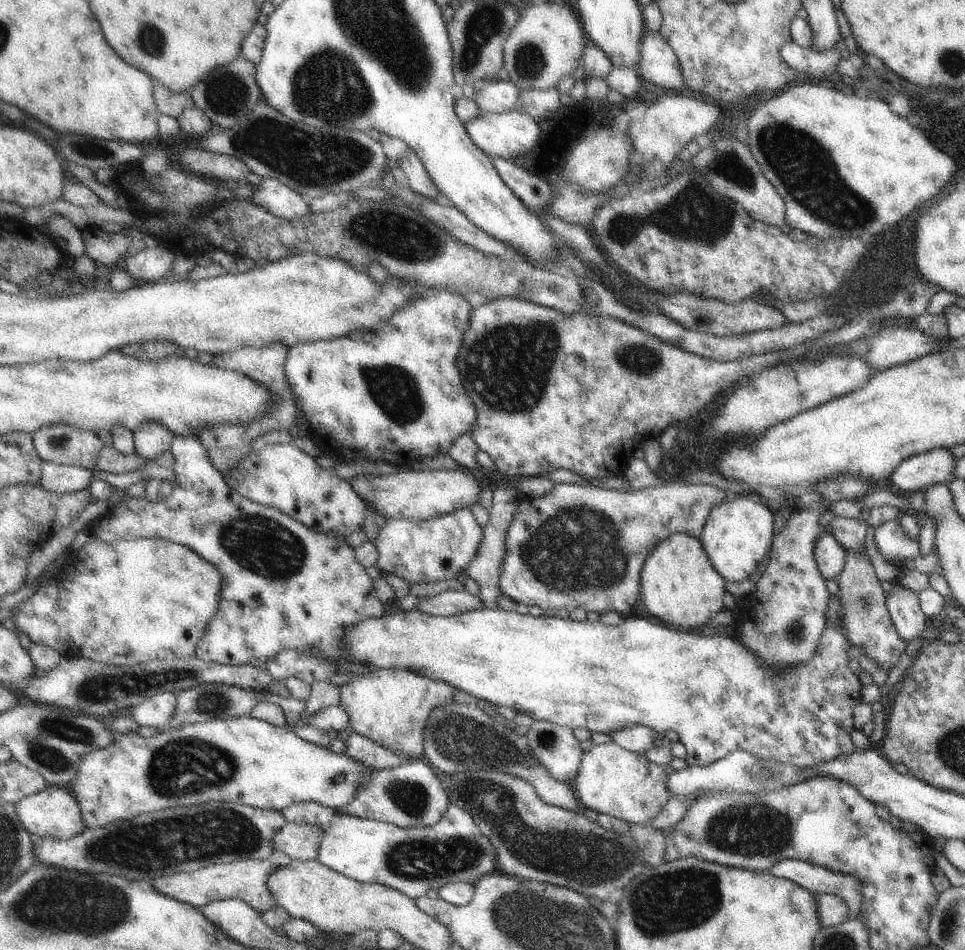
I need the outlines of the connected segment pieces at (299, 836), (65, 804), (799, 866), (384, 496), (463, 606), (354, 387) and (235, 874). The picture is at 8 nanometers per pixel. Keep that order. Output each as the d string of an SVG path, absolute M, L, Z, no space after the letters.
M286 822L272 838L272 846L274 850L284 852L291 860L317 861L324 832L325 826Z
M48 784L44 790L23 798L15 804L15 809L24 828L33 836L68 840L85 829L80 804L70 790Z
M794 859L784 860L766 872L776 878L788 878L813 893L840 896L848 902L850 918L856 918L856 914L859 914L862 906L862 882L850 874L838 874L824 866Z
M459 468L457 470L430 470L430 471L400 471L394 474L382 474L376 476L373 474L362 474L351 480L347 480L352 486L352 490L362 498L362 502L368 508L368 504L372 504L374 515L378 514L384 521L392 519L396 520L416 520L422 522L429 518L438 518L439 516L450 514L454 509L458 510L462 507L472 507L478 499L481 491L481 483L470 473L470 470Z
M446 590L436 596L421 597L416 608L435 617L449 617L483 606L482 599L468 591Z
M433 287L424 288L424 294L416 296L414 300L410 300L406 304L406 308L396 310L396 314L390 318L390 322L384 322L384 326L373 332L372 342L362 342L362 340L353 340L351 337L334 338L334 340L323 340L318 342L304 342L304 344L296 344L288 349L288 358L286 358L286 380L289 383L290 394L300 402L304 418L310 422L309 436L312 438L311 449L318 449L328 452L335 459L339 459L342 463L350 463L351 461L384 461L394 466L408 465L412 460L422 460L422 458L448 455L451 444L454 440L465 433L470 432L472 436L472 426L476 426L476 406L472 404L472 398L466 394L464 390L464 382L460 378L460 370L458 370L458 352L462 348L464 342L464 334L468 332L470 326L470 314L472 314L472 306L466 300L466 296L458 293L451 293L449 290L434 289Z
M270 858L266 860L236 860L230 864L210 864L210 866L200 868L194 872L182 872L174 876L156 876L152 881L152 886L156 892L174 898L178 902L184 902L194 906L194 908L204 908L208 903L224 899L244 900L260 915L268 912L277 902L268 892L268 878L272 872L276 872L280 865L274 864Z

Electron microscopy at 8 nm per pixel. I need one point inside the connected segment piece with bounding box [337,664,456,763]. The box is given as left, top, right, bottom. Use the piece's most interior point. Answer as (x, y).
(391, 706)

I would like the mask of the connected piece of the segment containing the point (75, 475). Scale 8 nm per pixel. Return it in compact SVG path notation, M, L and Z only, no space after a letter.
M42 462L41 465L41 485L46 492L54 492L60 496L89 489L94 471L54 462Z

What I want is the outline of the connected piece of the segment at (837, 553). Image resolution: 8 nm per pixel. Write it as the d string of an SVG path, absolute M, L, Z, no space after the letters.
M827 527L824 534L816 540L814 558L822 576L826 580L832 579L838 582L846 564L846 551Z

